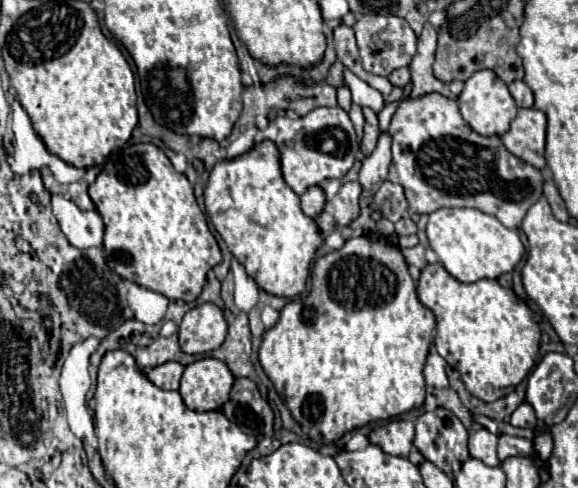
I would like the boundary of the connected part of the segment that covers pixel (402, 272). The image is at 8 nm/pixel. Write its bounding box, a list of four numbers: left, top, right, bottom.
[258,235,436,441]

